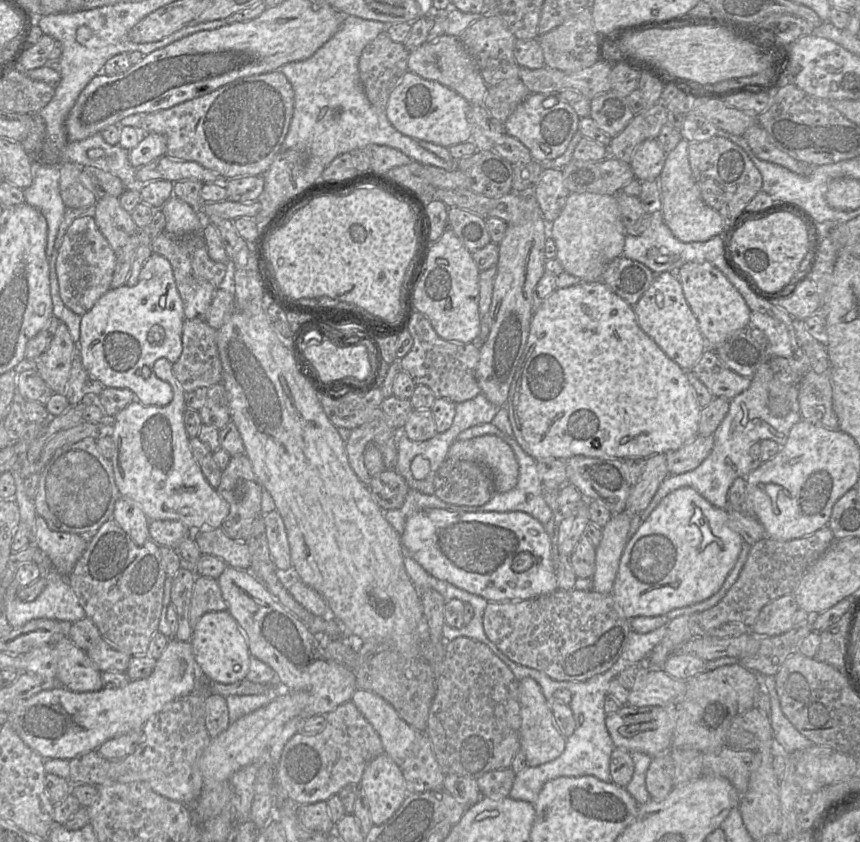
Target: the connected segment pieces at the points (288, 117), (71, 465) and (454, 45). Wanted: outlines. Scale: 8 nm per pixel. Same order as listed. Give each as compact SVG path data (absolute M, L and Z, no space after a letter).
M273 71L243 77L171 108L142 114L142 123L137 129L145 133L162 134L166 138L166 155L171 158L197 162L227 179L261 176L279 153L289 131L293 113L293 88L283 73Z
M85 438L57 449L44 464L39 472L39 482L33 502L37 515L42 517L50 528L91 538L106 521L112 519L115 503L121 496L111 461L100 453L95 439Z
M443 34L409 51L408 71L424 79L433 80L455 91L470 105L483 105L489 87L485 84L477 65L458 37Z

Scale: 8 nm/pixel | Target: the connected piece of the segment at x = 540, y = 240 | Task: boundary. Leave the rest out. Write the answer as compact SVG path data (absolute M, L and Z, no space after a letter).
M532 188L519 193L527 199L528 220L520 225L509 225L498 244L499 259L495 266L492 300L489 308L489 334L480 345L476 379L484 395L492 404L505 405L514 376L523 363L530 324L536 310L534 292L545 273L545 242L549 223L545 220Z

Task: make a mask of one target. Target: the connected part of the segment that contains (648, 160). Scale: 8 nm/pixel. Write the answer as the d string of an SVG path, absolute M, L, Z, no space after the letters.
M648 139L635 148L629 165L638 180L657 180L664 167L666 156L667 153L655 139Z

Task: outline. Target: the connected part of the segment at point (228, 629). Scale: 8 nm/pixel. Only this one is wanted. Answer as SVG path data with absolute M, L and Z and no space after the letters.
M228 611L203 614L194 625L189 642L196 662L211 682L231 684L246 679L251 654L244 632Z

